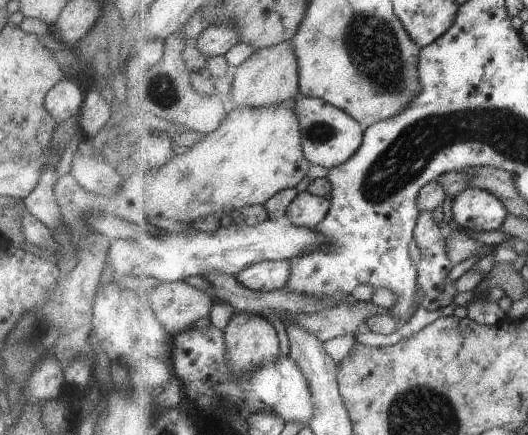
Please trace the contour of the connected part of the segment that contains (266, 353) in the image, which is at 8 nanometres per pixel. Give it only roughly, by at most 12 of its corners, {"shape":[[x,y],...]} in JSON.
{"shape":[[235,312],[225,329],[235,373],[280,354],[262,314]]}

